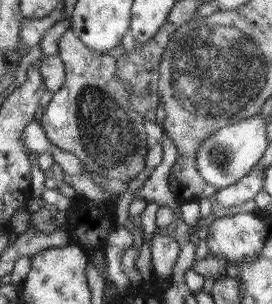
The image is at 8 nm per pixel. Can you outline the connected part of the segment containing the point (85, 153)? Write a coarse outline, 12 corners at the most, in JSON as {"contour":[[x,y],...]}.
{"contour":[[71,29],[46,137],[90,172],[145,168],[144,118],[116,60]]}

